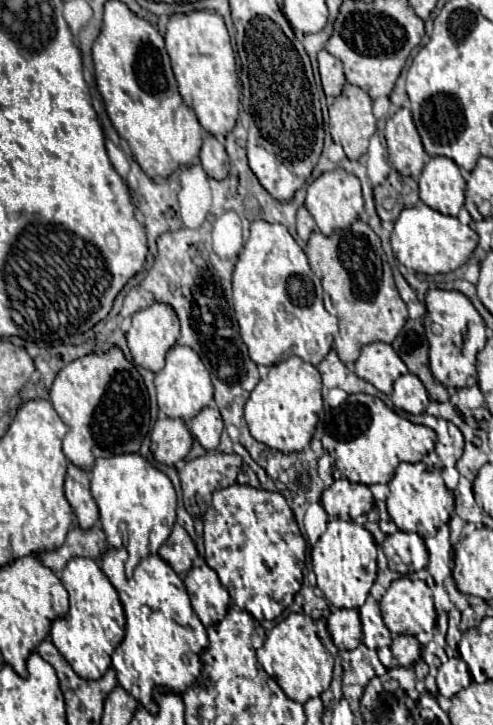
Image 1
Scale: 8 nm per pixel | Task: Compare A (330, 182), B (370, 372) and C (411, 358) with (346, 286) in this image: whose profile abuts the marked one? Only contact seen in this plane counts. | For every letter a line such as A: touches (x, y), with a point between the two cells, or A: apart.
A: touches (338, 229)
B: touches (367, 344)
C: touches (400, 330)

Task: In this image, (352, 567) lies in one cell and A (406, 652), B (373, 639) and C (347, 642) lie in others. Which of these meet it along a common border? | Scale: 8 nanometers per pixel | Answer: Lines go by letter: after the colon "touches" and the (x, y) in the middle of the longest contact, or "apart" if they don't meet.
A: apart
B: touches (364, 601)
C: touches (347, 608)

